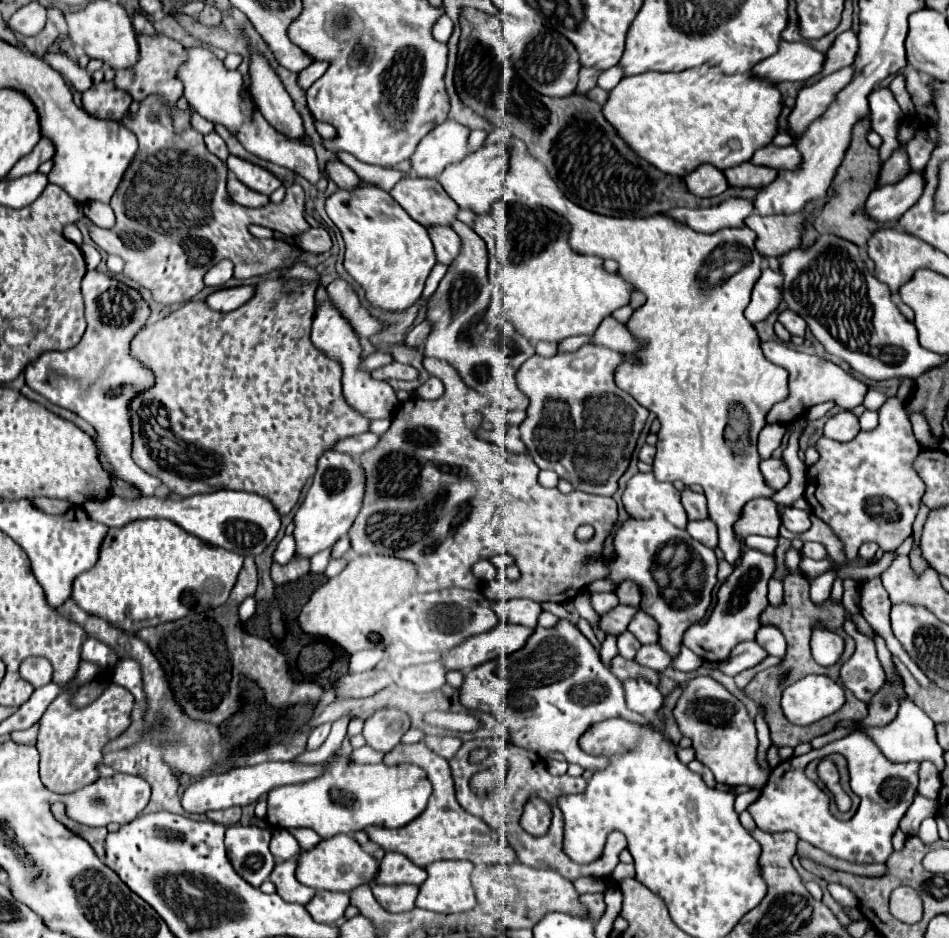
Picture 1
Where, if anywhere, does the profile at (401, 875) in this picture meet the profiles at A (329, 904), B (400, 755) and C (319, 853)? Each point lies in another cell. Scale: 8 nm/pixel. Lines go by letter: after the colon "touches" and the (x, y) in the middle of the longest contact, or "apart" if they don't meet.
A: apart
B: touches (407, 857)
C: touches (378, 872)

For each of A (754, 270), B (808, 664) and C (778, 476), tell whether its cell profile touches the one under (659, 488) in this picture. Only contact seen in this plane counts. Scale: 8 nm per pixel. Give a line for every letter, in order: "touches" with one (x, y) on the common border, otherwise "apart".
A: touches (659, 480)
B: apart
C: apart

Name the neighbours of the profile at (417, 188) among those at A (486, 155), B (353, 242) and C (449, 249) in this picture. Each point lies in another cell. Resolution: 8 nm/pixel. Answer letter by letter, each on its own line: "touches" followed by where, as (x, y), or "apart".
A: touches (447, 192)
B: touches (405, 210)
C: touches (439, 224)

